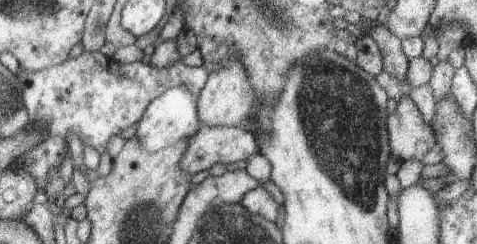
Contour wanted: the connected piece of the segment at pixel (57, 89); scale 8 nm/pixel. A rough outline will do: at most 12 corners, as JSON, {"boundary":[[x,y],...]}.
{"boundary":[[98,52],[31,72],[20,99],[47,138],[17,159],[44,187],[70,152],[100,153],[159,95],[209,73],[121,64]]}

